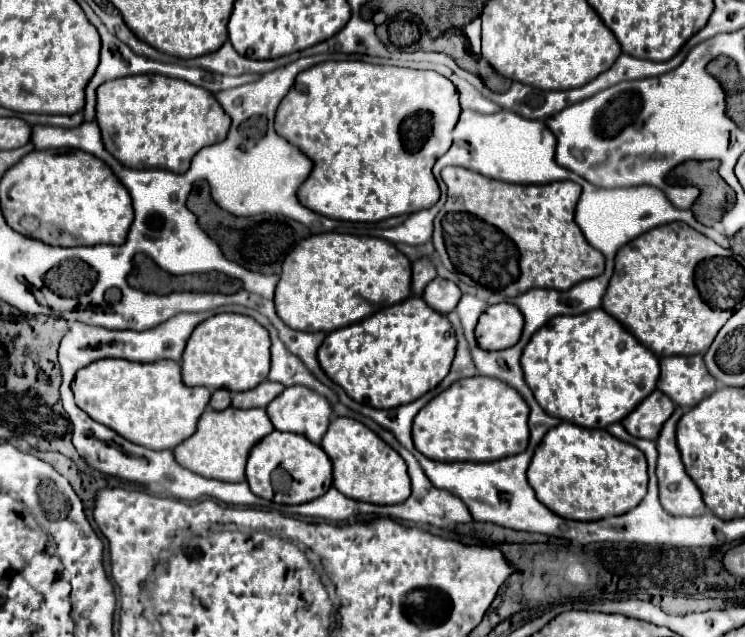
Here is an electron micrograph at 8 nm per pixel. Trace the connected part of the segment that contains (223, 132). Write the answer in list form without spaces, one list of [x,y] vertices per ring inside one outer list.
[[[139,74],[125,76],[111,82],[105,82],[97,88],[97,122],[103,134],[105,148],[129,168],[163,168],[177,174],[187,172],[193,156],[215,142],[227,138],[231,128],[231,118],[221,108],[211,92],[205,88],[193,86],[179,78],[169,78],[163,74]]]

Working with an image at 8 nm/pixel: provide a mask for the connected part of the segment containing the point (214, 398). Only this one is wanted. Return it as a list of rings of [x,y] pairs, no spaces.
[[[215,390],[213,394],[211,394],[211,402],[209,402],[209,406],[213,408],[213,410],[225,410],[227,406],[231,404],[231,392],[229,390]]]

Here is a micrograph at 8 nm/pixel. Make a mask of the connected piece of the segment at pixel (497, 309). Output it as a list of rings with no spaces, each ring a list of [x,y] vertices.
[[[493,304],[479,316],[475,338],[485,350],[503,350],[517,344],[523,324],[523,314],[515,304]]]

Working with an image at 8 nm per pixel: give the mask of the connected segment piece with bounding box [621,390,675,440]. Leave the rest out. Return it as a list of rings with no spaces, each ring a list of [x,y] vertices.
[[[655,390],[625,420],[621,420],[621,424],[637,438],[657,440],[665,420],[673,414],[673,410],[675,404],[661,390]]]

